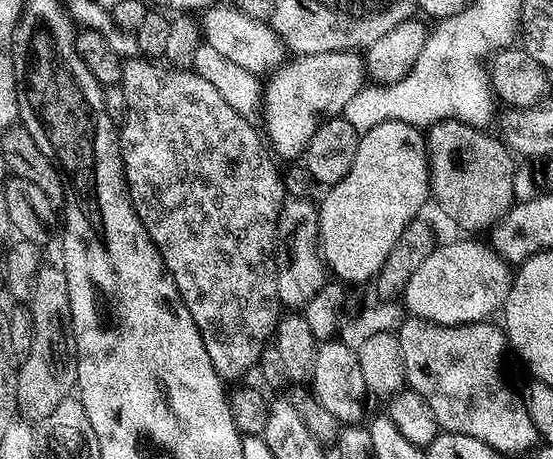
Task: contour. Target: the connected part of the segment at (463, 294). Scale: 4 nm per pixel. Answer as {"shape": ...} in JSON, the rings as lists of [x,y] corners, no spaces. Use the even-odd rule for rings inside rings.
{"shape":[[[461,238],[454,244],[434,247],[433,252],[409,276],[403,293],[403,304],[412,315],[430,320],[436,324],[480,324],[488,321],[492,312],[500,313],[505,299],[513,285],[514,269],[508,260],[495,251],[488,243],[480,244],[477,238]]]}

